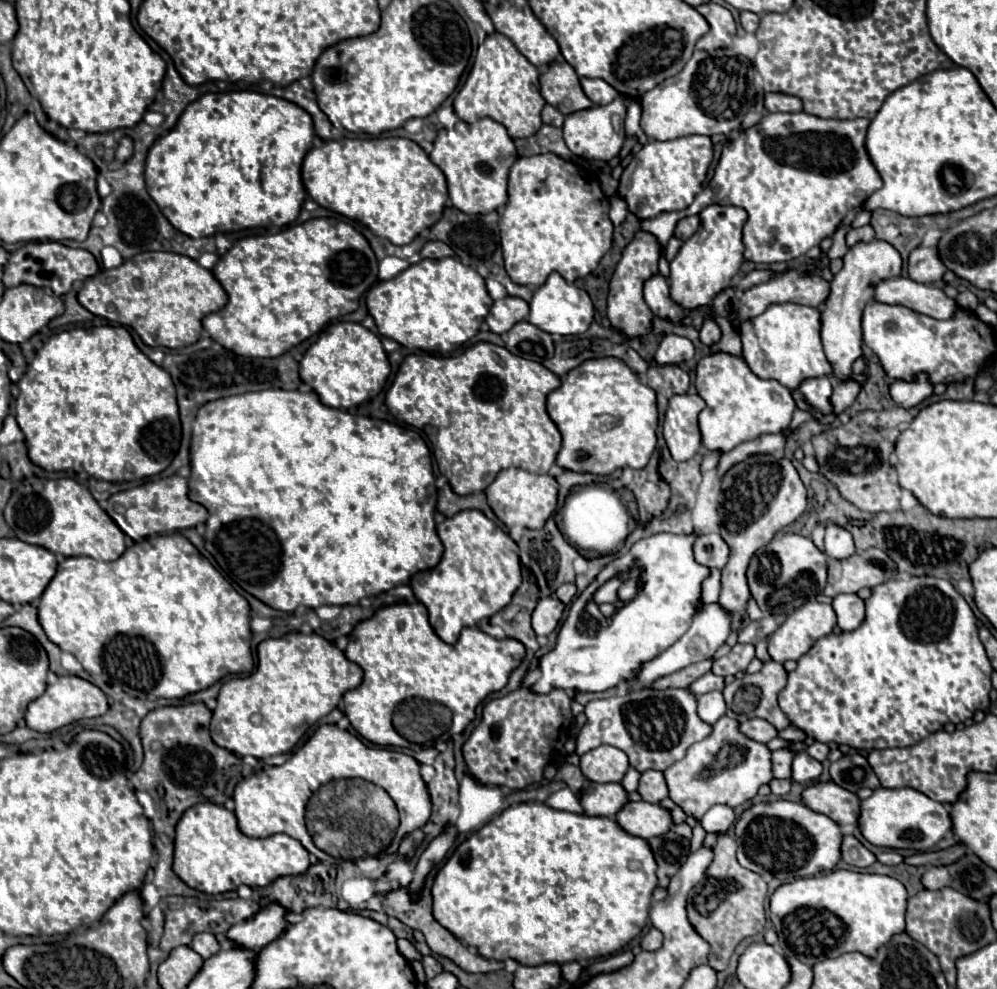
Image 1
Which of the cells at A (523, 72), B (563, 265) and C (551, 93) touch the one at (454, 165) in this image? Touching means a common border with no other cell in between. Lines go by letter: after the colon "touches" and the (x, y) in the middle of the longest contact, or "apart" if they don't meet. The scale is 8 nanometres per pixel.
A: touches (491, 119)
B: touches (507, 184)
C: apart

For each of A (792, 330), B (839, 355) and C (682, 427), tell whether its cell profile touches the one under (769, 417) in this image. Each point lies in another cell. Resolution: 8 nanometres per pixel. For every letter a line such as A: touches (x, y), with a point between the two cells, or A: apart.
A: touches (762, 377)
B: apart
C: touches (698, 417)

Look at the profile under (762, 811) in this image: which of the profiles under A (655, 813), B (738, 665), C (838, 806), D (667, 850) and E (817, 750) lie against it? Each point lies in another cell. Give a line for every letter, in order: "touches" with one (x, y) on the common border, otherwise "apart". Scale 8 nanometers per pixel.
A: apart
B: apart
C: touches (820, 813)
D: apart
E: apart

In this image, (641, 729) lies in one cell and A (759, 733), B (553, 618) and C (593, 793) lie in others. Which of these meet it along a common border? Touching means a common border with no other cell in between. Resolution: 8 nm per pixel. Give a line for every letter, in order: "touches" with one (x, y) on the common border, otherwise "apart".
A: apart
B: apart
C: apart

